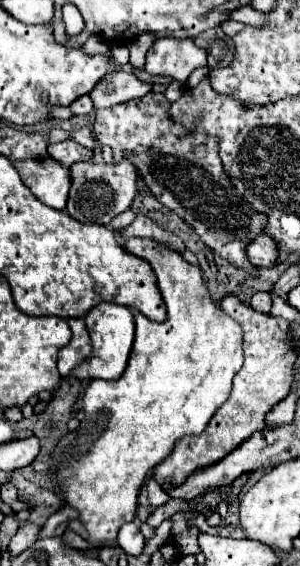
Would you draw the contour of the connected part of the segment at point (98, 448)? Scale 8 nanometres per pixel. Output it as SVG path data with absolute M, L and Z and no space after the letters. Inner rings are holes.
M118 237L118 241L122 243L124 249L128 249L128 251L134 253L136 257L142 257L142 259L146 259L146 261L150 263L150 267L152 267L152 271L154 271L154 275L156 275L156 283L158 283L160 295L162 295L164 305L166 305L166 321L156 323L156 321L150 321L150 319L146 319L146 317L134 317L134 321L136 321L136 339L134 339L134 347L132 347L132 353L130 353L130 361L128 361L126 371L124 371L122 377L116 379L116 381L94 379L94 381L88 385L88 389L86 389L86 393L84 393L84 399L82 399L86 419L82 419L82 423L80 423L80 427L78 427L76 431L66 433L66 435L56 443L56 447L54 447L52 455L50 455L50 461L48 461L50 469L48 469L48 471L50 471L52 479L56 481L58 495L60 495L72 509L78 511L80 521L82 521L82 525L84 525L84 529L86 529L86 533L88 533L86 541L90 543L90 549L102 549L102 547L106 547L106 545L116 547L118 529L120 529L124 523L132 521L132 517L134 517L134 513L136 513L138 491L140 491L146 475L148 475L160 461L164 461L164 459L172 453L174 443L176 443L180 437L184 437L184 435L200 435L200 433L206 429L206 425L208 425L208 421L212 419L212 415L216 413L216 409L228 399L230 389L232 389L232 379L234 379L234 375L238 373L238 369L242 367L242 329L238 327L238 323L236 323L234 319L228 319L228 315L222 315L222 311L220 311L220 307L218 307L216 303L212 303L210 293L208 293L208 289L206 289L206 283L204 283L204 279L202 279L202 271L200 271L198 267L186 263L180 253L176 253L176 251L172 251L172 249L168 249L168 247L162 247L160 243L154 243L152 239L128 239L128 241L122 241L122 239Z

